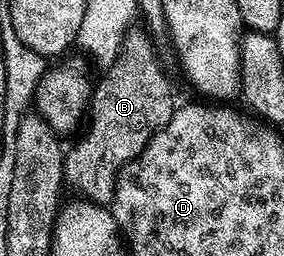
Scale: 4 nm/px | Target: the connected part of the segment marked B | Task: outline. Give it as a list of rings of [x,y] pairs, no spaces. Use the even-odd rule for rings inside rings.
[[[131,26],[120,45],[118,55],[105,68],[106,76],[95,82],[90,97],[86,136],[64,155],[64,179],[89,202],[109,204],[114,198],[114,183],[128,161],[148,145],[148,141],[172,117],[176,106],[170,79],[158,60],[151,32]]]

